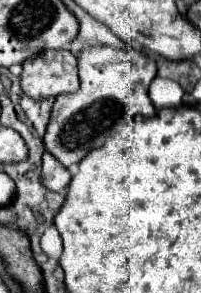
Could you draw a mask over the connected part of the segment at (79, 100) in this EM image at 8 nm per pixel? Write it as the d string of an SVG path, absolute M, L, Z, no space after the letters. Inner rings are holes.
M86 47L82 55L78 57L80 61L80 89L70 95L58 95L56 97L56 111L52 109L50 123L44 135L44 147L50 155L54 155L64 167L80 163L80 159L92 151L98 149L110 135L120 131L126 123L116 123L116 121L128 121L136 115L142 117L154 117L154 105L150 103L148 97L148 87L152 79L156 77L156 63L154 59L148 59L140 51L120 51L112 47Z

